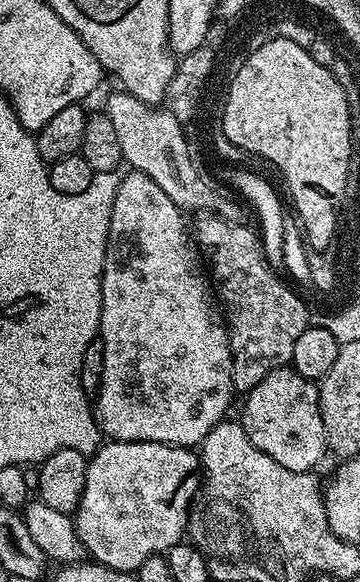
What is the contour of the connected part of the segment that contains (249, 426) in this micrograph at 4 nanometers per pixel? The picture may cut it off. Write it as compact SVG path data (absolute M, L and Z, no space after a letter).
M281 366L279 370L268 372L268 376L264 376L264 380L256 384L256 388L249 390L245 398L246 403L242 406L240 421L248 440L252 440L252 444L260 448L264 456L272 456L276 464L289 468L292 472L305 474L311 473L315 469L313 466L322 457L327 457L328 447L324 436L324 420L320 416L318 388L311 379L300 376L300 372L296 372L290 366Z

